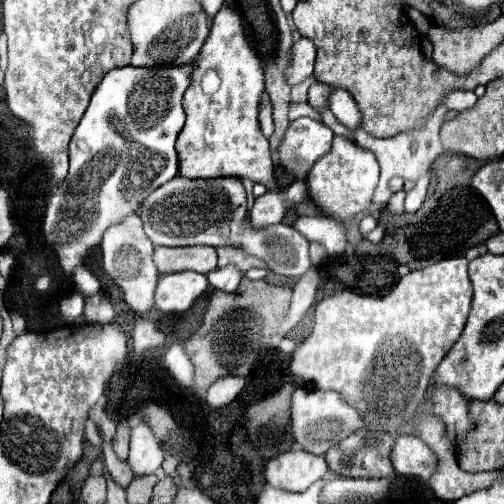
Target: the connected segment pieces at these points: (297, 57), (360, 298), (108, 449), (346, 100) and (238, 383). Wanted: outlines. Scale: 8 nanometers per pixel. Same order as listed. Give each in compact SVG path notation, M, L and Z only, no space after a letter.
M302 37L300 41L296 41L292 47L292 65L288 71L288 83L296 85L302 79L310 77L314 71L314 61L316 61L316 47L312 39Z
M464 256L460 257L448 257L448 259L442 259L426 269L416 269L416 271L410 271L408 275L404 275L396 287L384 295L384 297L370 297L370 295L358 295L358 293L352 293L352 291L340 291L340 293L334 293L334 295L328 295L324 297L316 309L314 309L314 329L310 333L308 339L304 339L300 343L300 347L292 353L292 363L290 363L290 371L306 381L312 381L318 389L332 389L332 391L338 391L338 393L348 393L348 397L352 397L352 401L360 401L360 389L364 389L364 381L368 381L368 369L372 369L372 365L376 365L376 361L380 361L380 349L412 349L412 353L416 353L416 357L420 357L420 365L416 365L416 393L426 393L428 389L428 379L432 375L432 371L440 365L440 361L444 359L444 355L452 349L452 345L458 341L464 325L466 325L466 319L468 319L468 311L470 311L473 297L473 289L468 278L468 261Z
M104 443L104 461L106 461L106 469L108 473L112 475L112 479L122 485L122 487L128 487L130 481L134 479L134 473L132 469L126 465L126 461L120 461L116 457L116 453L112 451L112 445L110 443Z
M332 89L330 99L328 99L328 107L338 117L338 121L342 125L346 125L348 129L358 129L360 127L358 105L346 89Z
M234 375L220 377L220 379L208 389L206 403L208 403L212 409L226 407L226 405L230 405L230 403L238 397L238 393L244 389L244 385L246 385L246 379L244 379L244 377L234 377Z

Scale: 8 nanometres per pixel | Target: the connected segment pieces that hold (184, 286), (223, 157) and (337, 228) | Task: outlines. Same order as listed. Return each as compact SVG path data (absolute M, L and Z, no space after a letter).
M196 271L162 275L156 287L154 305L164 313L184 313L206 291L208 279Z
M226 5L220 9L194 63L194 81L184 93L184 111L188 119L176 141L180 177L248 177L254 183L266 185L270 191L278 191L270 143L262 135L258 121L260 97L264 91L264 71L260 67L260 59L246 41L238 13Z
M300 217L294 223L294 229L298 229L310 243L324 245L330 257L342 255L348 243L346 227L326 217Z

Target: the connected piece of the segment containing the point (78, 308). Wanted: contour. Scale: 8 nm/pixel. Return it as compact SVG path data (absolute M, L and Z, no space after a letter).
M72 293L60 301L60 317L68 323L72 323L76 317L84 313L84 295Z

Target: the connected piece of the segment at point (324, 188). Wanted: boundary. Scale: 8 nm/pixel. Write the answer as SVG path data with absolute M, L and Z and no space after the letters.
M336 135L332 149L316 161L316 165L306 175L306 185L310 199L324 211L338 219L348 219L360 211L364 211L372 203L372 193L378 183L378 161L376 155L368 149L362 149L354 141Z

